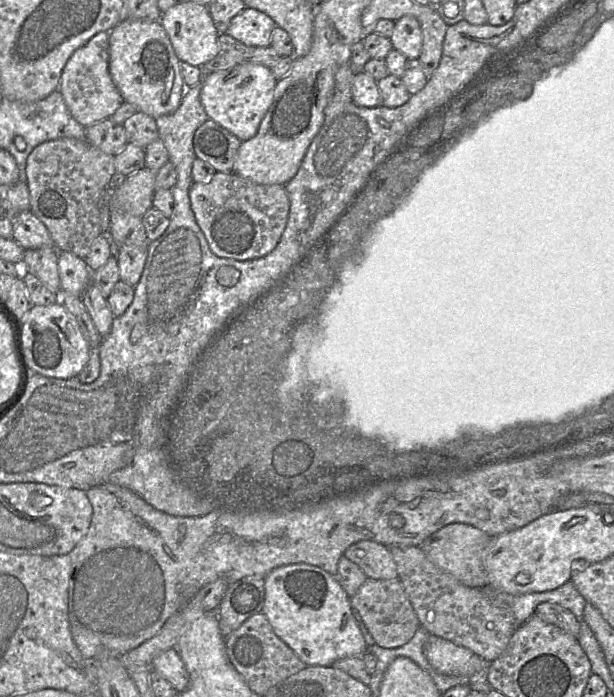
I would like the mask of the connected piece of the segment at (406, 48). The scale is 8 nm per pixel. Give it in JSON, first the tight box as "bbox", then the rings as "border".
{"bbox":[390,15,423,60],"border":[[[411,15],[396,20],[390,40],[393,48],[401,52],[408,60],[419,59],[423,41],[419,20]]]}

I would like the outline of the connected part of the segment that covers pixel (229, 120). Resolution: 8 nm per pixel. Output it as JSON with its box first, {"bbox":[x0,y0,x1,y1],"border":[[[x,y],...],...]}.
{"bbox":[200,62,278,141],"border":[[[245,62],[230,69],[206,74],[201,82],[200,100],[207,116],[246,141],[253,138],[274,99],[278,80],[270,68]]]}

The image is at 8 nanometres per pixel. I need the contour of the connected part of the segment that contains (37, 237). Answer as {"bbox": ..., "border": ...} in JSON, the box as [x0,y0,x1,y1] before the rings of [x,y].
{"bbox":[12,210,55,250],"border":[[[31,210],[12,217],[12,223],[13,239],[25,250],[55,247],[49,230]]]}

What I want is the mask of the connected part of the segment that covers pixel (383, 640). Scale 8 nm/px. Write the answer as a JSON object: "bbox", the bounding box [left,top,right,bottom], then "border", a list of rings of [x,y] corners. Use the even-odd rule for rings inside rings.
{"bbox":[350,578,420,649],"border":[[[367,578],[357,593],[350,598],[350,603],[362,618],[375,644],[382,648],[393,649],[405,645],[412,639],[420,626],[411,603],[398,579],[374,580]]]}

